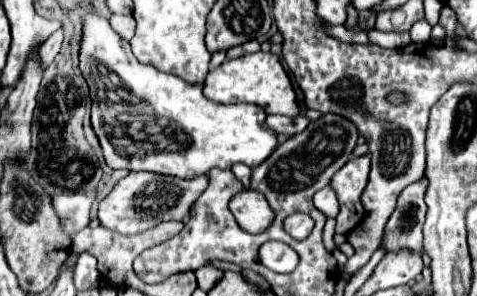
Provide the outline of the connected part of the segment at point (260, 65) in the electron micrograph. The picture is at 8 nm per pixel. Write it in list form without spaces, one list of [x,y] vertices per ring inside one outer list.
[[[252,53],[242,55],[238,59],[224,61],[220,67],[212,69],[204,81],[204,95],[216,103],[256,103],[266,109],[266,113],[280,115],[300,115],[300,105],[296,99],[296,91],[292,87],[290,75],[282,67],[282,61],[274,53]]]

